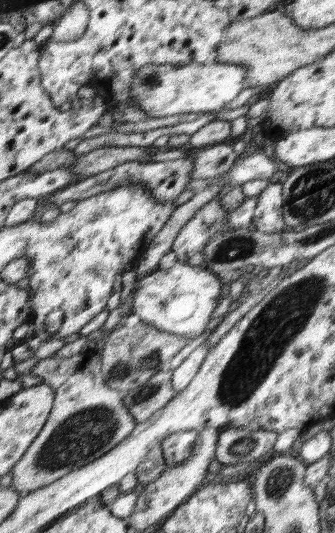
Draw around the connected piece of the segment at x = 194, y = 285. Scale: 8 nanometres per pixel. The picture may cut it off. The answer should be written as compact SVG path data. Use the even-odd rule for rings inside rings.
M180 262L166 270L156 269L150 275L136 280L137 286L129 298L129 313L136 314L160 331L188 337L188 343L205 330L210 316L219 302L222 284L220 275L203 267L191 267Z

